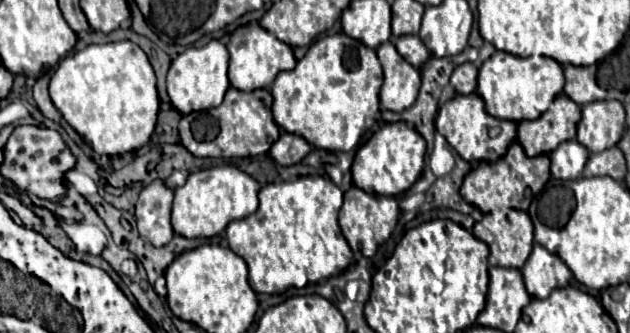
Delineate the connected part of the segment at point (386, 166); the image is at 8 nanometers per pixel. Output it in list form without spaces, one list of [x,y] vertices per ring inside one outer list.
[[[393,122],[379,128],[363,148],[357,150],[351,174],[353,184],[361,190],[367,190],[371,194],[383,194],[383,196],[399,196],[407,192],[415,180],[419,178],[425,164],[425,140],[423,136],[407,126],[405,122]]]

